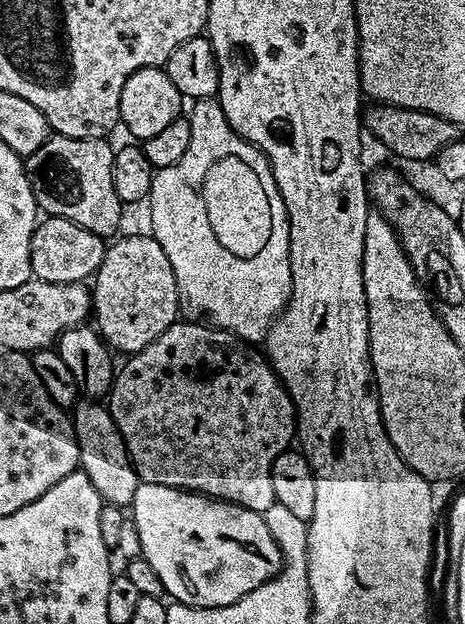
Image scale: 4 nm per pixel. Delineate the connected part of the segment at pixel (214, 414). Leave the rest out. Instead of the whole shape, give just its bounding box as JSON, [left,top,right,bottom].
[106,320,296,515]

